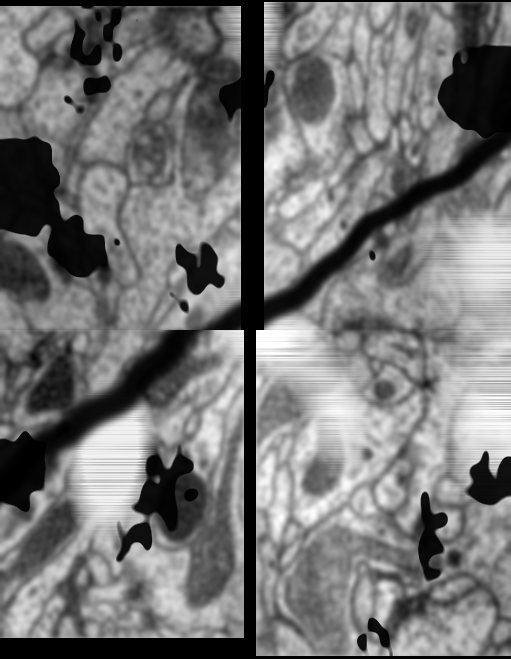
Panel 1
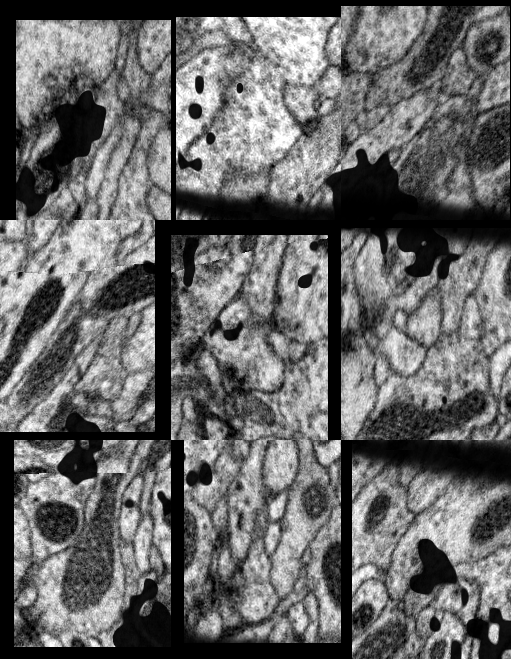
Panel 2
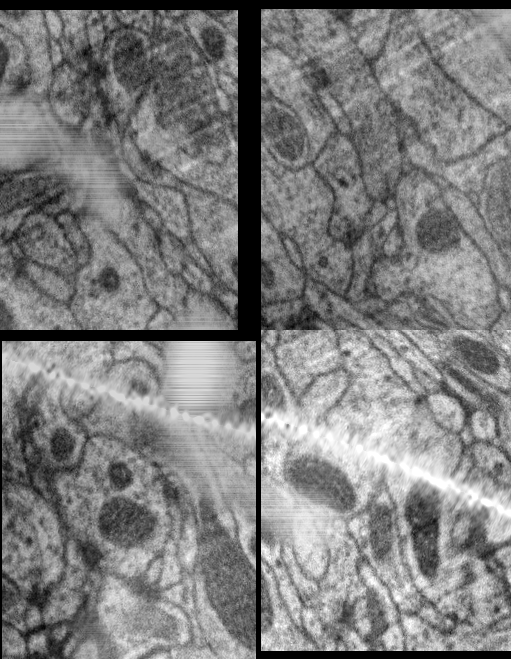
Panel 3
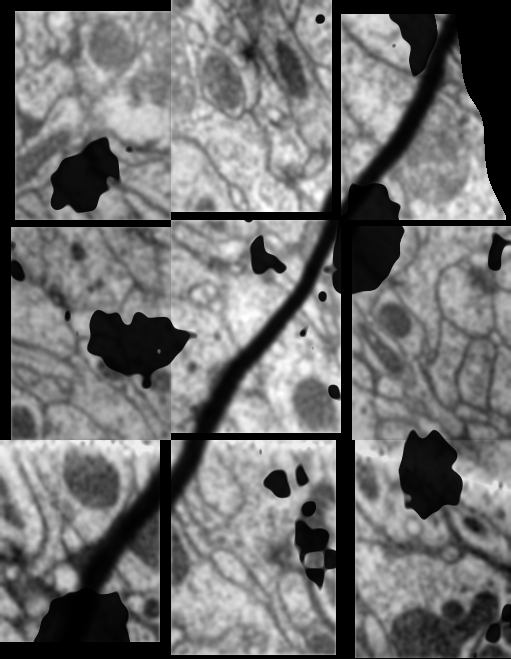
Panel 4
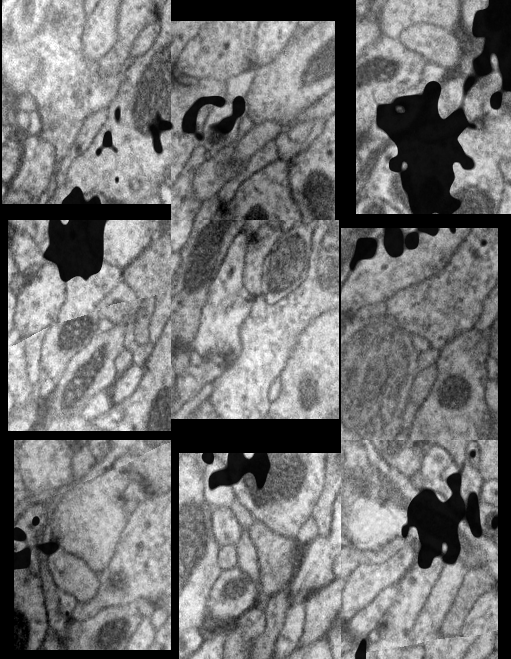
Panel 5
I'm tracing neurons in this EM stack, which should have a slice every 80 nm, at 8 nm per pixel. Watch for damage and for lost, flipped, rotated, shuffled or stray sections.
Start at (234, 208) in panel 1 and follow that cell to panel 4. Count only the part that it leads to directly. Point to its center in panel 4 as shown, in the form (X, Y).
(169, 102)

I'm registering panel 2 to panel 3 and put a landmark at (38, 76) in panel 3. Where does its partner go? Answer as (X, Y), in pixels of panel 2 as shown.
(289, 577)

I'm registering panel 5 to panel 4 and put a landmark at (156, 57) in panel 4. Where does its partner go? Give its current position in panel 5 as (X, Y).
(353, 459)

